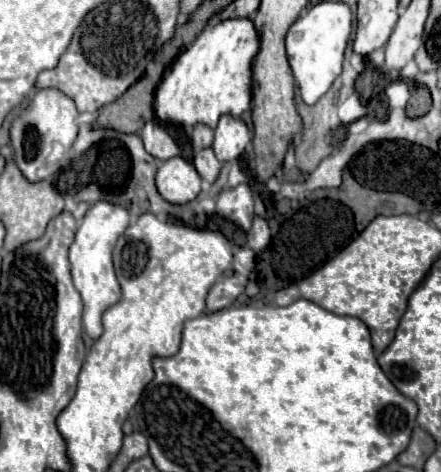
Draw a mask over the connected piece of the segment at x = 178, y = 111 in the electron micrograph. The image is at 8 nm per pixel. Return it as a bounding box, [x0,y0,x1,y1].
[155,18,259,128]

